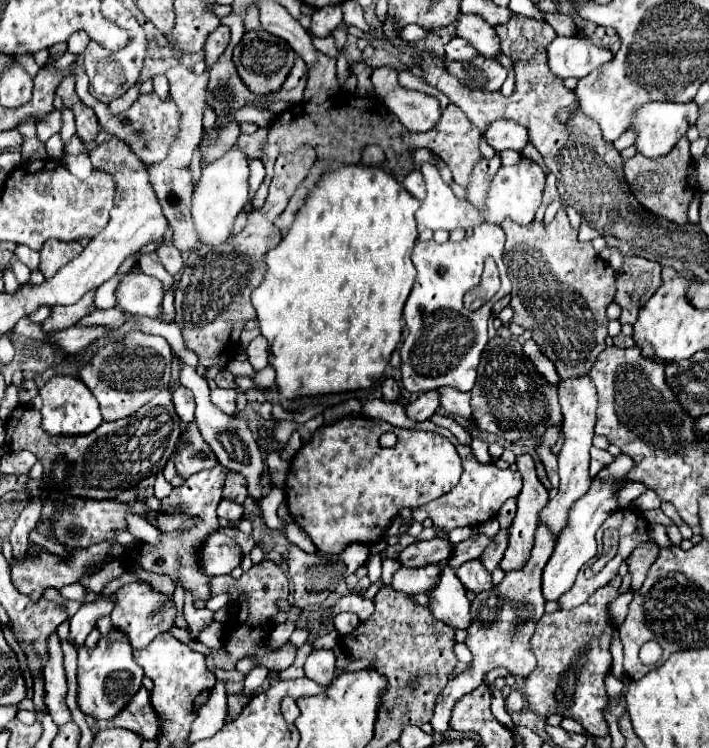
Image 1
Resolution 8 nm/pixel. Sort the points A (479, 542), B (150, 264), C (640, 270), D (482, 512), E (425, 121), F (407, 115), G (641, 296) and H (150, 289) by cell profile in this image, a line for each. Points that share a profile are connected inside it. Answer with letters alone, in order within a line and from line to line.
A
B
C G
D
E F
H

